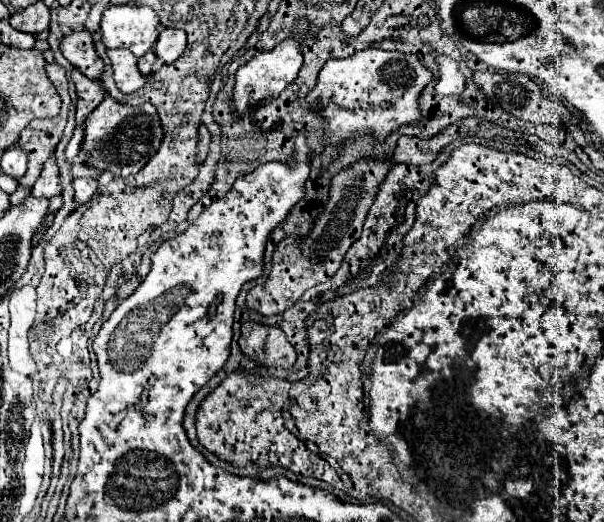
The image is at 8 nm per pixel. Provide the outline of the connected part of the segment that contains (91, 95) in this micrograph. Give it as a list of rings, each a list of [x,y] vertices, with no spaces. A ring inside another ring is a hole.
[[[76,68],[70,72],[70,78],[76,84],[76,94],[78,94],[76,122],[78,124],[84,124],[84,120],[88,118],[88,114],[104,100],[106,92],[100,88],[98,82],[92,82],[90,78],[82,76],[82,72],[78,72]]]

